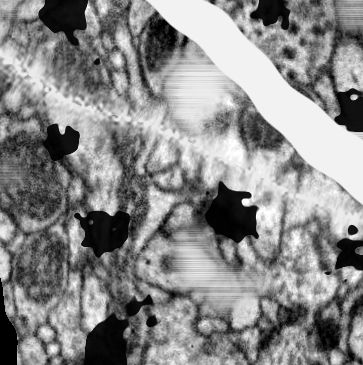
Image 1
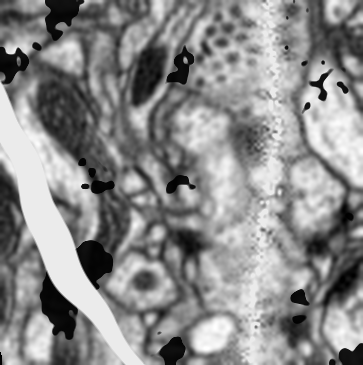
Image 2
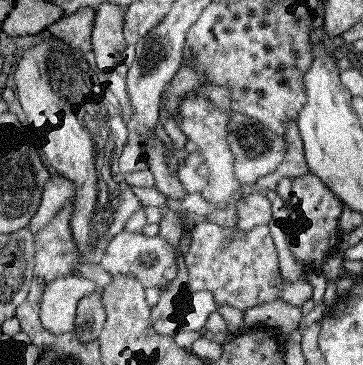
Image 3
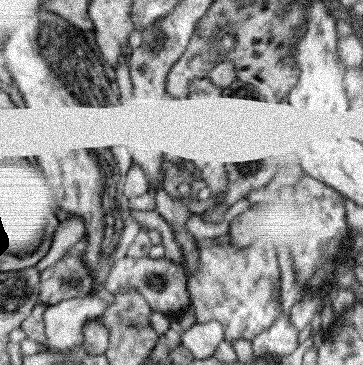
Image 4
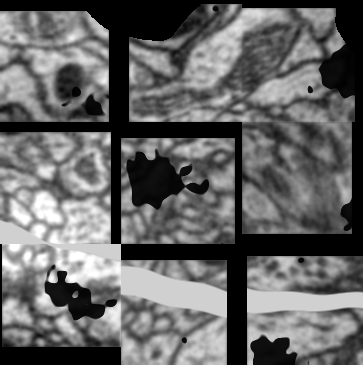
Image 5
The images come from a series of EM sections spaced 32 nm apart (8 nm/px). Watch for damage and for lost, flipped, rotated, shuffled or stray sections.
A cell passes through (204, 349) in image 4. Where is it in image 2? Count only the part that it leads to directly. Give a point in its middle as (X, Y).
(212, 336)

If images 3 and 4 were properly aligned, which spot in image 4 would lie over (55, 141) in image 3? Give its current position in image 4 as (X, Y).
(63, 176)

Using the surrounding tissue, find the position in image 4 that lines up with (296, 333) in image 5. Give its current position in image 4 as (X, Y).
(317, 61)

